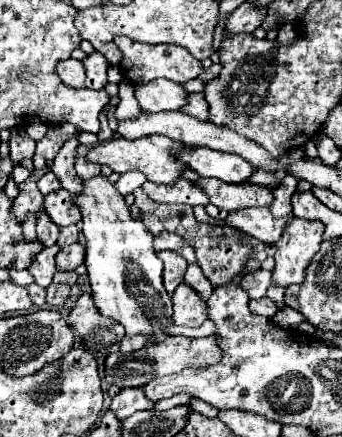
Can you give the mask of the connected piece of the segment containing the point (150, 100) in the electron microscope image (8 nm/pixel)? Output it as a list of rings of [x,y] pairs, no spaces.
[[[158,78],[154,82],[136,86],[136,100],[146,112],[180,110],[186,104],[186,96],[188,92],[180,84],[166,78]]]

